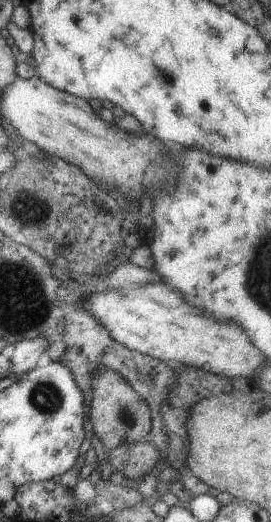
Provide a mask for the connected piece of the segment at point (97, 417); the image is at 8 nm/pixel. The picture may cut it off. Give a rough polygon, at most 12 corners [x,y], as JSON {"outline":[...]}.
{"outline":[[110,368],[94,373],[88,426],[111,449],[152,431],[148,402]]}

